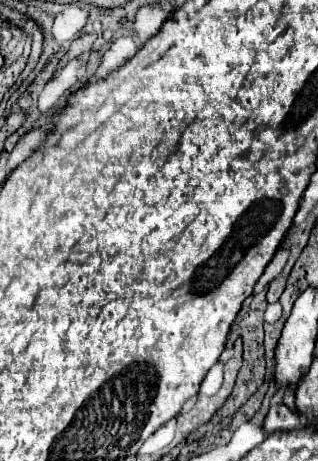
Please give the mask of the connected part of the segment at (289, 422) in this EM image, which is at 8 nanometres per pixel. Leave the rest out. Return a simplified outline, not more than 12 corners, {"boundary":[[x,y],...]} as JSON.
{"boundary":[[272,403],[266,419],[266,435],[292,431],[300,421],[284,403]]}

